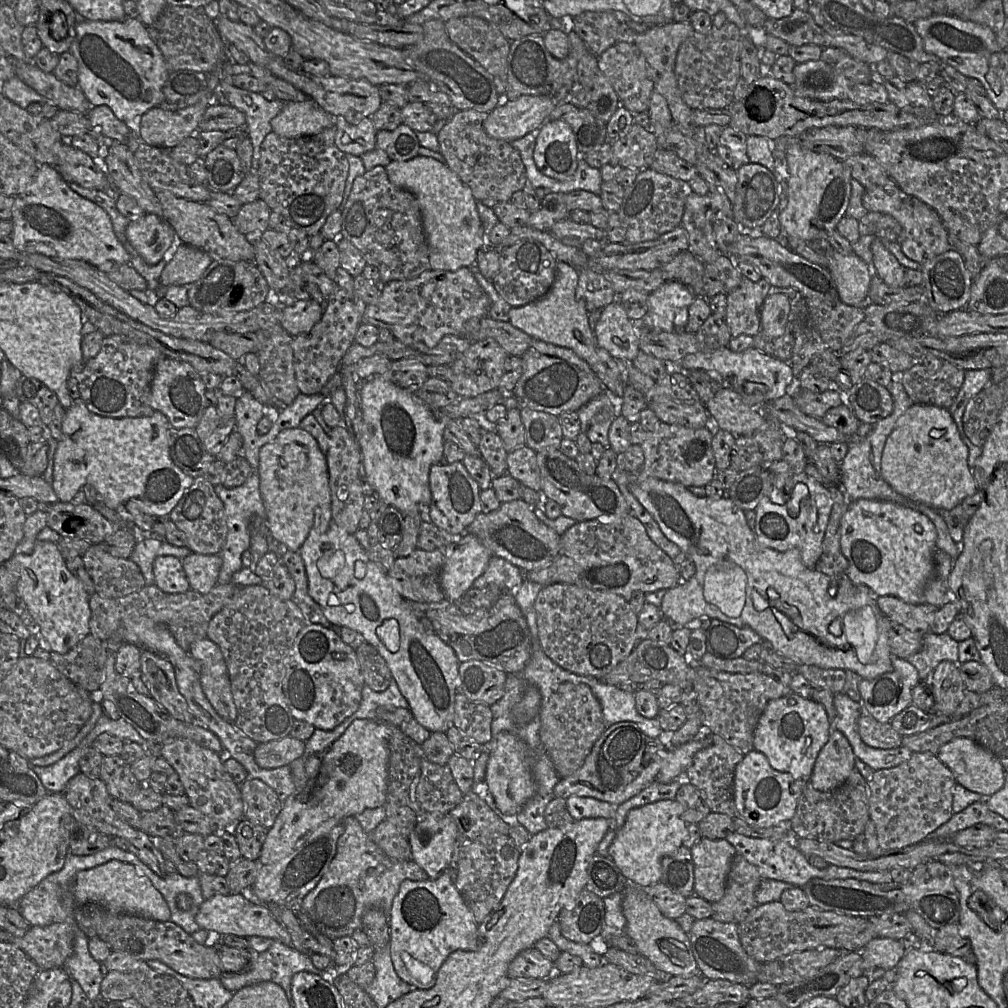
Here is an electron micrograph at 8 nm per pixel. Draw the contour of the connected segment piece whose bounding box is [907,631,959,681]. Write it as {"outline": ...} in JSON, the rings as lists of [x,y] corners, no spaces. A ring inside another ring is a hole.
{"outline":[[[929,631],[924,634],[921,650],[907,660],[918,670],[920,681],[926,680],[944,660],[959,664],[959,642],[947,633],[935,634]]]}

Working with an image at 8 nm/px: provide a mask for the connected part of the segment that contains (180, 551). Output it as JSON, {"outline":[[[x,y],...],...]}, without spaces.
{"outline":[[[132,525],[136,545],[131,554],[133,561],[141,570],[146,586],[155,585],[153,562],[159,556],[174,556],[182,560],[191,550],[188,547],[176,547],[163,538],[144,533],[136,525]]]}

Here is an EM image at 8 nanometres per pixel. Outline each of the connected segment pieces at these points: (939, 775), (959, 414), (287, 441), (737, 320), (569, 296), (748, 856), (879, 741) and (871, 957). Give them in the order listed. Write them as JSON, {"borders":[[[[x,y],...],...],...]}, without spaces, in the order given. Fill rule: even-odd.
{"borders":[[[[913,753],[907,761],[894,768],[874,771],[867,783],[870,820],[875,825],[878,844],[883,851],[901,849],[928,839],[954,814],[953,789],[957,782],[952,771],[932,753]]],[[[966,370],[963,385],[949,408],[955,421],[960,437],[966,436],[963,429],[963,415],[968,402],[992,382],[989,370]]],[[[300,428],[286,429],[281,431],[272,442],[267,443],[261,447],[259,451],[258,471],[259,471],[259,489],[266,511],[266,531],[274,541],[279,542],[280,544],[286,546],[292,552],[298,552],[302,544],[305,542],[306,538],[308,537],[309,532],[314,525],[314,522],[328,523],[328,527],[329,527],[329,524],[332,521],[332,513],[331,513],[331,496],[329,490],[327,462],[324,454],[322,453],[321,449],[318,446],[317,441],[313,438],[313,436],[310,433]]],[[[763,277],[758,281],[743,278],[738,287],[726,293],[727,309],[724,321],[728,325],[732,337],[739,335],[755,336],[761,330],[760,310],[766,296],[771,292],[771,285]]],[[[558,261],[556,276],[550,290],[538,300],[520,307],[511,307],[509,323],[525,332],[533,340],[541,340],[572,350],[578,357],[588,363],[601,381],[606,392],[619,401],[623,393],[620,378],[621,362],[614,359],[607,350],[597,343],[594,331],[589,325],[589,312],[584,303],[575,298],[579,271],[577,268]]],[[[736,831],[728,835],[725,839],[733,845],[737,854],[742,855],[750,864],[756,866],[762,879],[782,881],[797,887],[804,886],[813,878],[826,880],[853,878],[875,884],[885,883],[892,880],[888,872],[860,871],[851,868],[837,867],[835,865],[829,865],[824,869],[816,868],[809,863],[807,857],[801,853],[798,848],[789,841],[783,839],[770,840],[752,838],[739,834]]],[[[866,713],[858,720],[858,732],[864,743],[878,749],[893,749],[902,746],[901,736],[891,723],[880,723]]],[[[876,937],[871,939],[863,950],[864,969],[866,971],[882,968],[885,971],[896,969],[906,953],[900,940]]]]}

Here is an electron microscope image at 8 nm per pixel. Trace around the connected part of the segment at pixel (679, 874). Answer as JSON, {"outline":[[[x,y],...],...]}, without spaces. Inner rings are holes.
{"outline":[[[681,846],[662,860],[660,882],[685,897],[694,894],[694,863],[689,848]]]}

